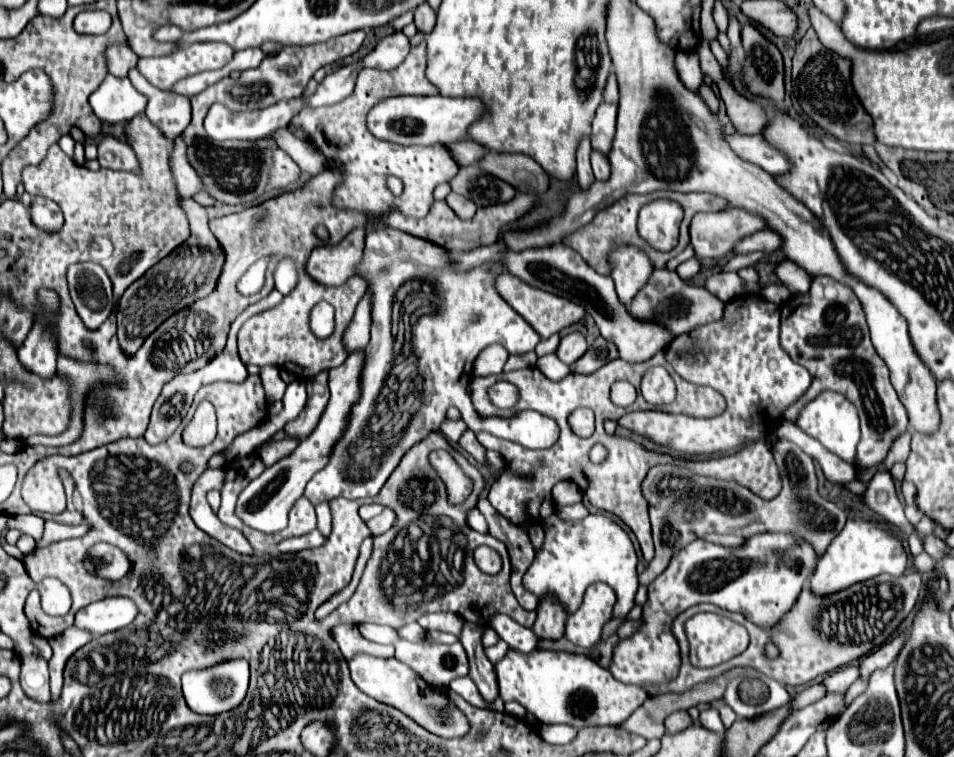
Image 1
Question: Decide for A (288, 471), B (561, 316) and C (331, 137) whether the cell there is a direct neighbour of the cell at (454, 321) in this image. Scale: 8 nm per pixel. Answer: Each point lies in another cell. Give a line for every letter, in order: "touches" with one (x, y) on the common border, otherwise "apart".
A: touches (346, 426)
B: touches (514, 309)
C: touches (378, 229)

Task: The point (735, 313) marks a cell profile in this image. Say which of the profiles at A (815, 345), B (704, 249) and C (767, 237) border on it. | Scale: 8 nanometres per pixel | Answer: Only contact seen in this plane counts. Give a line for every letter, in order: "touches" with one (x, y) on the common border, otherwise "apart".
A: touches (794, 361)
B: apart
C: apart

